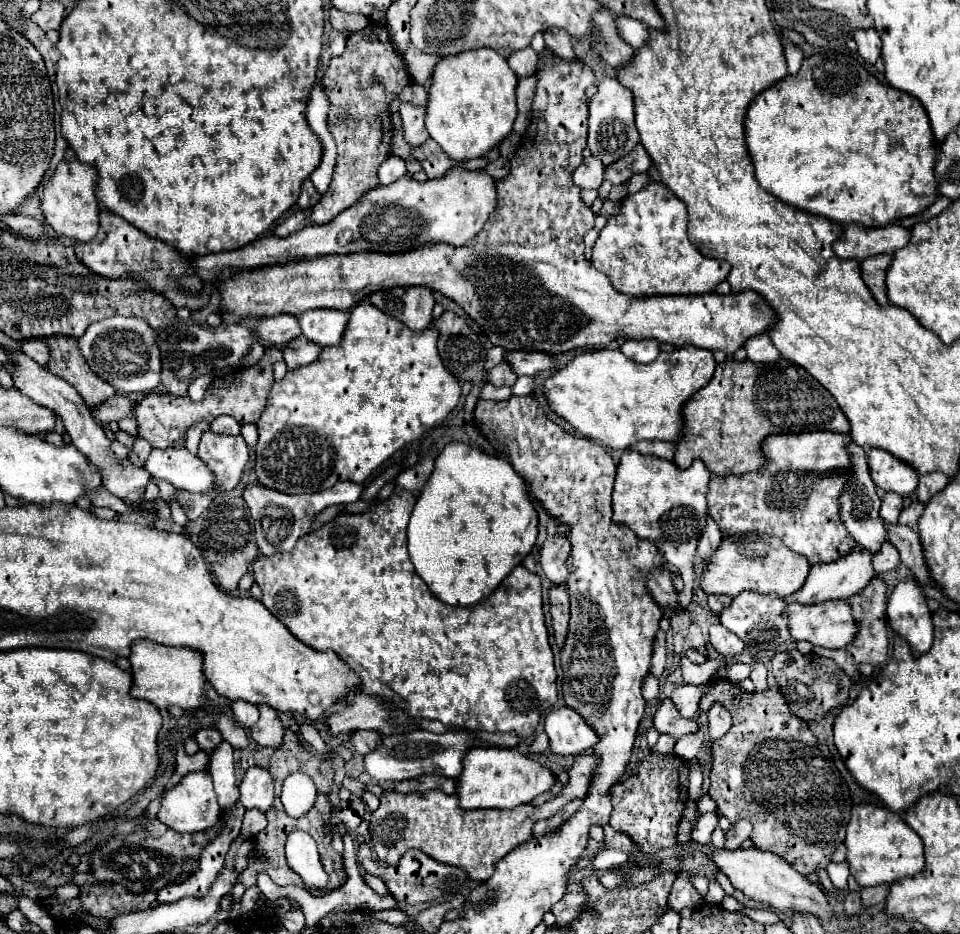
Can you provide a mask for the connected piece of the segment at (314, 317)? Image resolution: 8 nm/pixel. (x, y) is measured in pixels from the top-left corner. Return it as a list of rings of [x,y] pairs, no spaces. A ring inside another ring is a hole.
[[[316,308],[298,316],[302,334],[320,346],[338,346],[342,330],[346,330],[348,320],[350,320],[348,312],[334,308],[326,308],[326,310]]]

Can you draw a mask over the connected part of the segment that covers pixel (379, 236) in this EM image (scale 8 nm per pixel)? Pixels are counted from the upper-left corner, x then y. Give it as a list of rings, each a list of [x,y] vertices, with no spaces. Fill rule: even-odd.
[[[460,166],[450,168],[442,178],[418,182],[412,176],[402,176],[390,186],[376,186],[362,194],[358,202],[322,226],[306,226],[286,238],[266,236],[240,250],[212,252],[194,258],[192,266],[202,280],[214,280],[224,266],[260,268],[282,264],[296,258],[316,258],[326,254],[350,252],[404,252],[426,242],[448,242],[454,246],[474,238],[488,216],[496,208],[494,178],[482,170],[470,172]]]

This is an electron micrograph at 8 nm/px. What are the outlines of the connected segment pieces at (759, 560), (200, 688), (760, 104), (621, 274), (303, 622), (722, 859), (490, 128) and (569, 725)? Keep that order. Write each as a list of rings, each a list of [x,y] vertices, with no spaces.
[[[738,534],[722,538],[720,548],[710,556],[700,586],[708,594],[726,594],[738,596],[740,592],[758,592],[758,594],[778,594],[786,598],[802,588],[808,572],[810,562],[796,552],[790,552],[782,540],[768,536],[768,534]]]
[[[138,640],[130,652],[132,664],[132,690],[134,698],[142,698],[154,702],[158,708],[180,706],[184,710],[200,708],[206,698],[206,676],[202,672],[202,654],[194,652],[194,648],[170,648],[162,644],[154,644],[152,640]]]
[[[814,54],[804,58],[796,78],[786,76],[754,98],[744,130],[758,184],[808,214],[814,212],[814,216],[826,216],[838,224],[886,226],[920,214],[938,200],[934,164],[940,144],[934,140],[924,106],[914,96],[882,84],[852,56]]]
[[[648,182],[640,192],[624,198],[618,216],[608,218],[608,224],[594,244],[590,262],[610,278],[618,292],[626,292],[628,296],[714,292],[716,284],[728,276],[730,264],[702,256],[690,244],[686,224],[686,204],[664,184]]]
[[[396,488],[390,498],[386,498],[378,506],[372,506],[364,514],[360,514],[360,516],[340,514],[332,522],[324,524],[322,528],[302,536],[292,552],[274,554],[274,556],[258,556],[252,564],[252,574],[254,574],[256,584],[262,588],[262,604],[306,646],[310,646],[314,650],[326,650],[326,648],[334,650],[338,654],[338,658],[342,662],[346,662],[352,672],[356,672],[360,676],[360,684],[358,684],[356,692],[370,694],[370,696],[382,696],[382,700],[394,704],[396,708],[402,708],[406,712],[406,716],[414,716],[414,720],[428,718],[428,720],[440,720],[444,726],[486,730],[486,732],[516,730],[522,738],[528,738],[534,734],[542,712],[558,700],[556,668],[554,668],[554,658],[552,658],[552,650],[550,650],[550,642],[548,642],[546,626],[544,626],[540,576],[526,570],[520,564],[510,572],[510,576],[506,576],[506,580],[502,580],[502,584],[494,590],[494,594],[490,594],[484,602],[470,606],[470,608],[450,608],[448,604],[442,604],[430,592],[430,588],[426,588],[426,584],[422,584],[420,576],[414,572],[414,566],[410,564],[410,558],[408,558],[406,526],[408,526],[414,504],[416,504],[416,496],[412,492]]]
[[[694,842],[695,848],[716,862],[718,870],[722,870],[732,886],[736,890],[740,890],[744,896],[756,900],[756,902],[764,902],[770,904],[778,910],[792,910],[792,912],[810,912],[816,918],[830,918],[832,916],[832,908],[828,906],[826,894],[812,884],[806,876],[794,872],[794,868],[790,868],[790,864],[786,864],[786,860],[782,860],[780,856],[776,856],[774,852],[762,852],[760,848],[736,848],[736,850],[722,850],[714,846],[704,846]]]
[[[490,48],[468,50],[440,60],[428,90],[426,128],[450,160],[482,158],[510,132],[516,120],[518,76],[506,58]]]
[[[568,706],[556,708],[546,716],[546,734],[554,754],[582,754],[598,742],[598,734],[582,716]]]

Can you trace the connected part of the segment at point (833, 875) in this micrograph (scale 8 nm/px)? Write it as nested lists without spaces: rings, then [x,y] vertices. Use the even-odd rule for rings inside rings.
[[[831,861],[826,869],[834,887],[841,890],[848,889],[847,880],[850,875],[850,870],[847,861],[843,861],[841,863]]]

